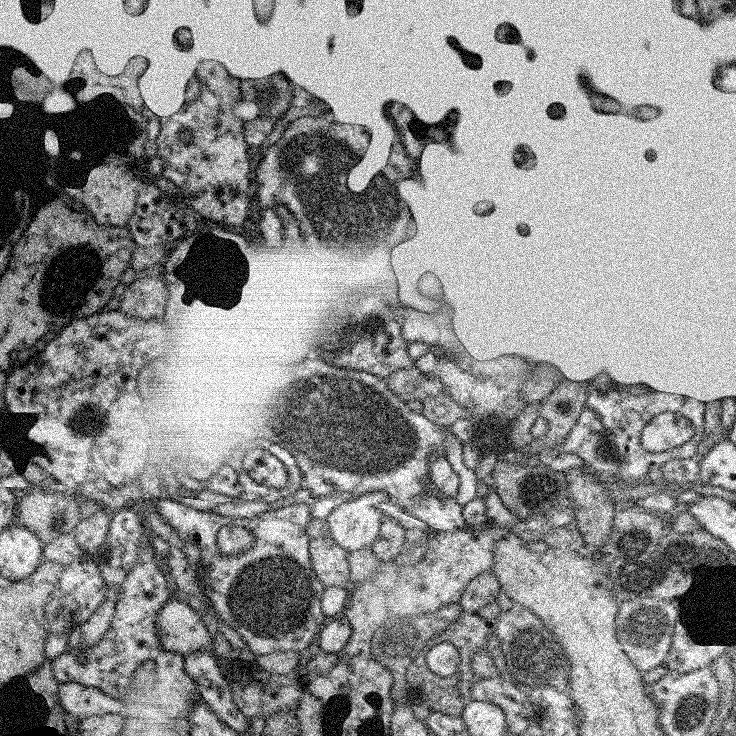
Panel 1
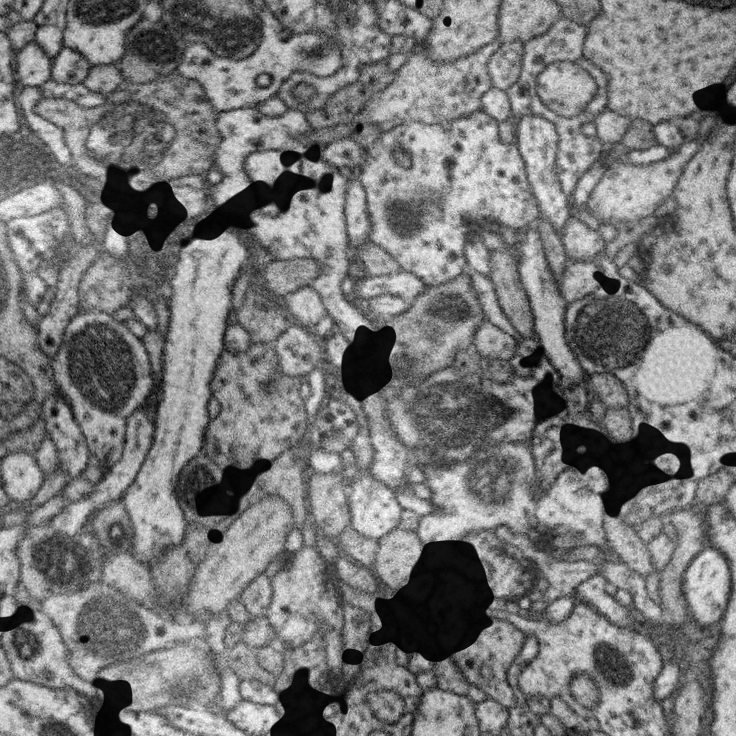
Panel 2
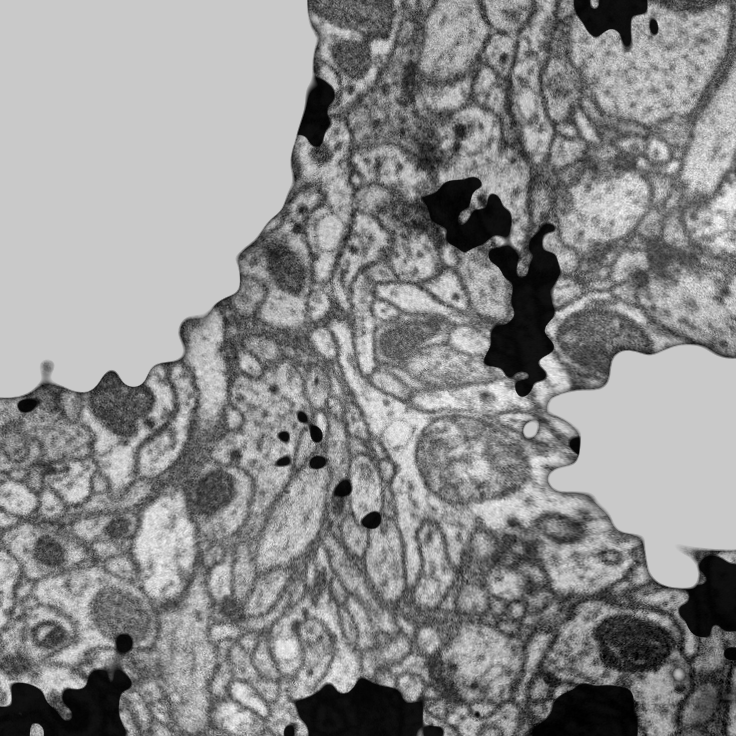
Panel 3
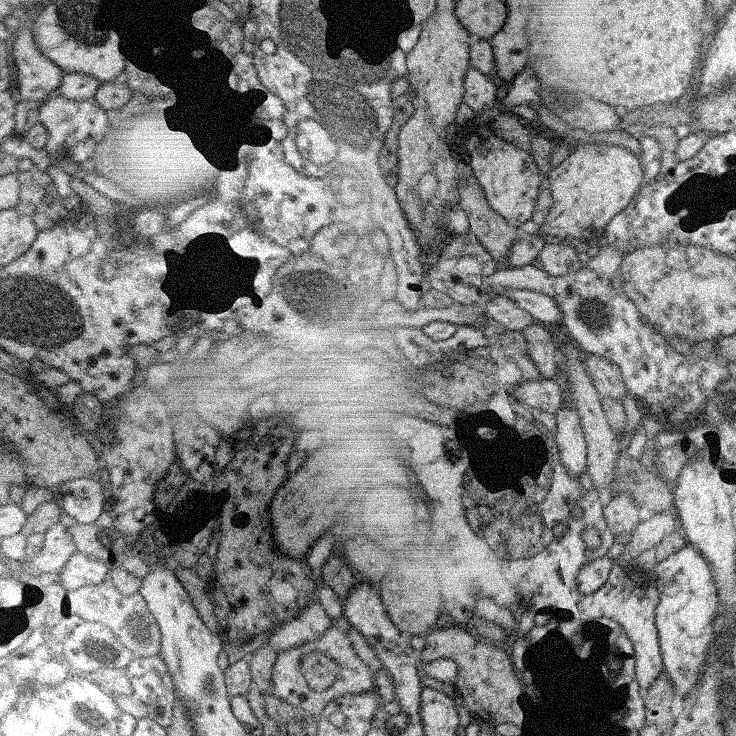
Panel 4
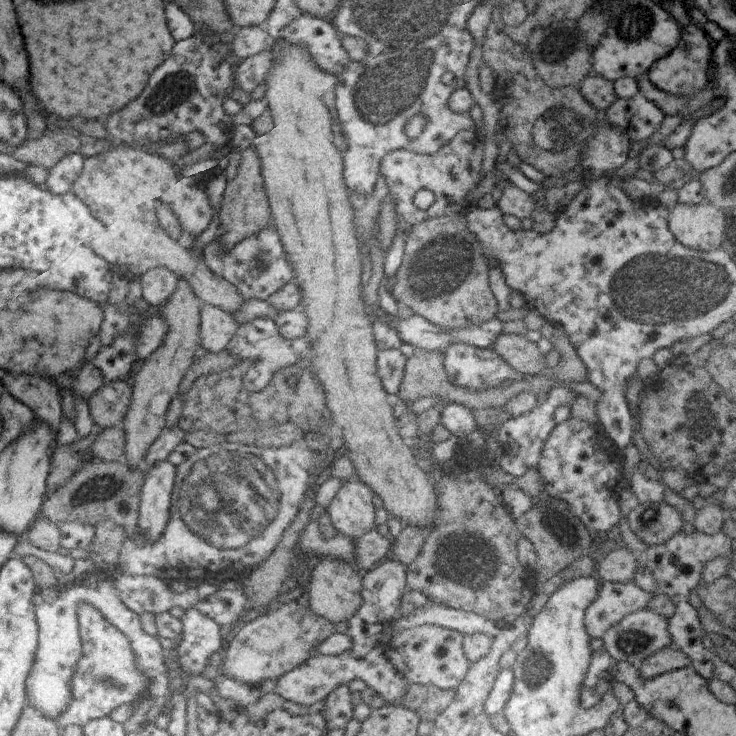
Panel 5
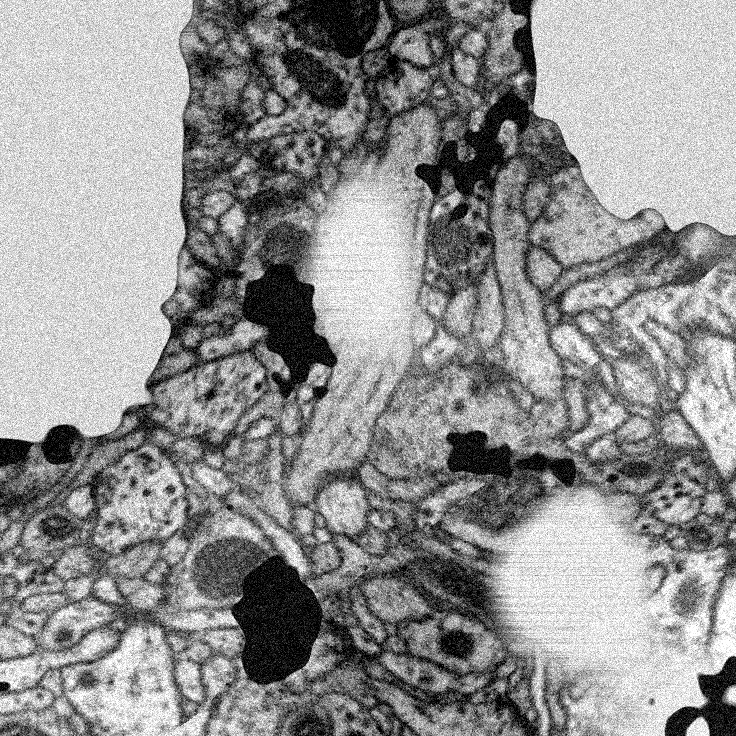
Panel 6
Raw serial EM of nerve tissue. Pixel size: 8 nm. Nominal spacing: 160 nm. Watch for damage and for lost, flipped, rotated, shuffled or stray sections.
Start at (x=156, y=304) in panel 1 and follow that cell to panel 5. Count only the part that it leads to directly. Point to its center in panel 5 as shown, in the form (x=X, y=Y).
(x=157, y=285)

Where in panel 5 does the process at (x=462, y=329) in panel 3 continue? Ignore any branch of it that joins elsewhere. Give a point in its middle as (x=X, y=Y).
(x=216, y=327)

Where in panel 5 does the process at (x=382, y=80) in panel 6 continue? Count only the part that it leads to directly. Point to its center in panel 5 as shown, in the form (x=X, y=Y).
(x=323, y=44)

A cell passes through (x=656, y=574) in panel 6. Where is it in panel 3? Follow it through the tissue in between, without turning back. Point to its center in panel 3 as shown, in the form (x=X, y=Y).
(x=623, y=649)

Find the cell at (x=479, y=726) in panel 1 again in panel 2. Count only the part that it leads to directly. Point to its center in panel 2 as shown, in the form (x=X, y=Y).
(x=258, y=720)

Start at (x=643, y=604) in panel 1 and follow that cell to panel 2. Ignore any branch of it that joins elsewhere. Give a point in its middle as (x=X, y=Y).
(x=102, y=628)

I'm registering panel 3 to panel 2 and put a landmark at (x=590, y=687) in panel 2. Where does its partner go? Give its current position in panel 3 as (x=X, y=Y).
(x=606, y=669)

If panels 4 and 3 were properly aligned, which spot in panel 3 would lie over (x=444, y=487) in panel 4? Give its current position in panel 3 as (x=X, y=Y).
(x=401, y=452)

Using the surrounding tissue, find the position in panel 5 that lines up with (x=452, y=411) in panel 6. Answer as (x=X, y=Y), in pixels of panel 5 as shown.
(x=247, y=394)

